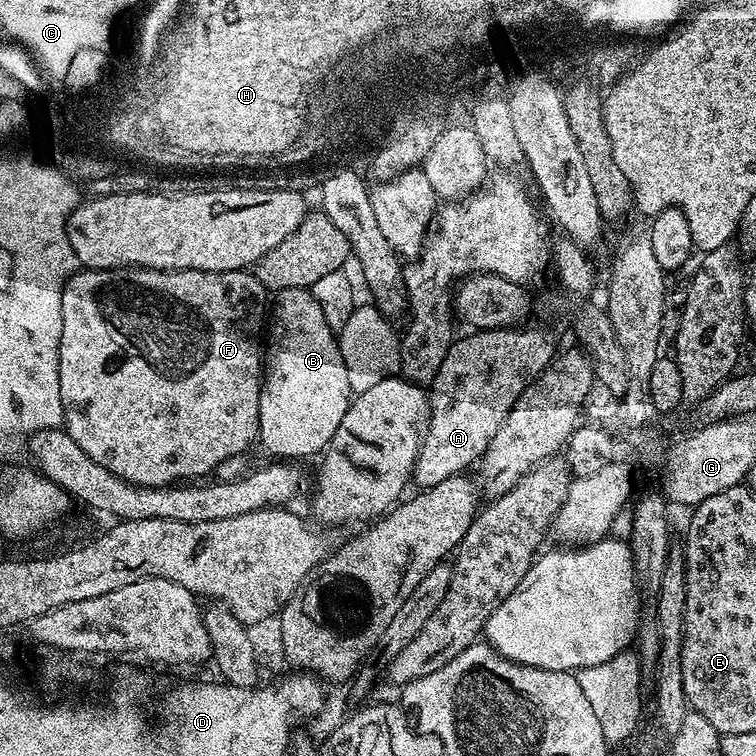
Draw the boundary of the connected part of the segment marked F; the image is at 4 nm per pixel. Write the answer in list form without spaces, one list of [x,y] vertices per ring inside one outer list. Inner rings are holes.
[[[84,268],[73,272],[62,292],[62,338],[58,354],[58,390],[64,407],[63,427],[98,462],[131,484],[163,488],[185,478],[204,478],[215,473],[226,458],[244,454],[260,435],[260,386],[262,383],[262,333],[266,328],[266,306],[270,296],[251,271],[207,272],[178,270],[163,272],[149,268]]]

